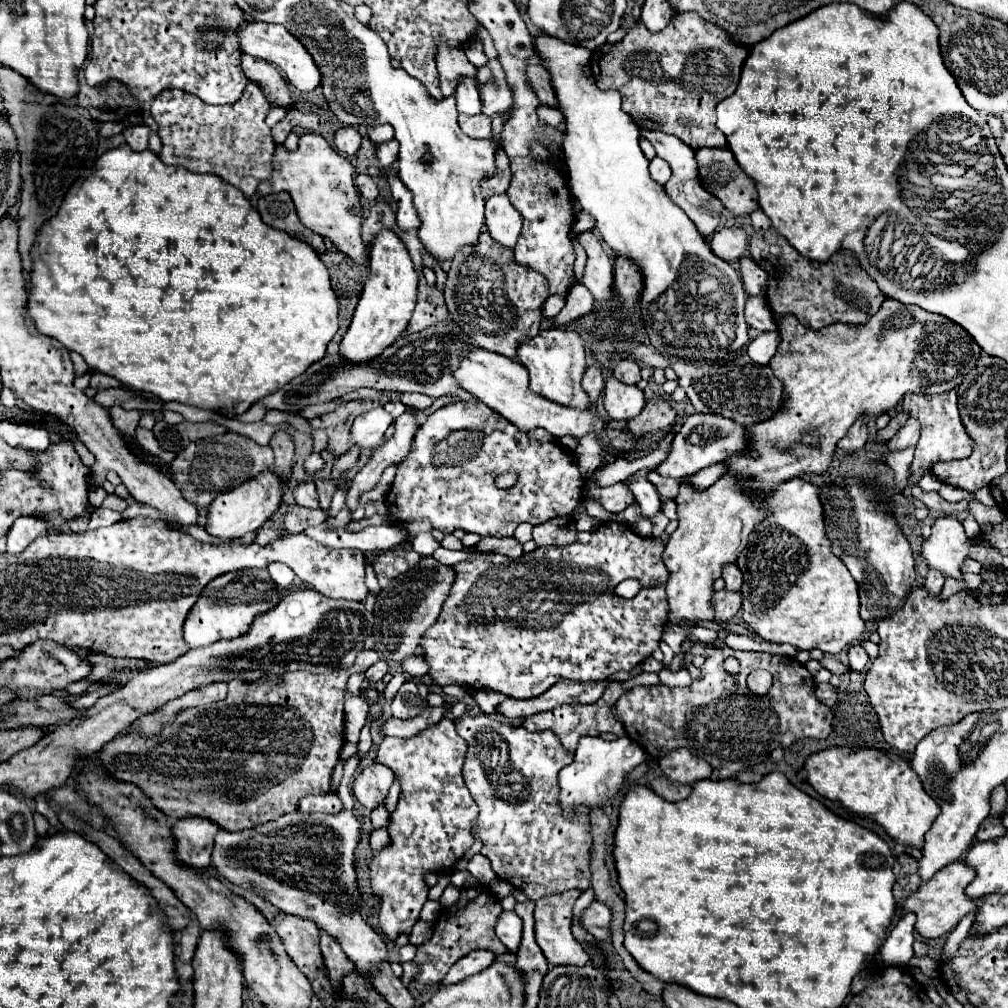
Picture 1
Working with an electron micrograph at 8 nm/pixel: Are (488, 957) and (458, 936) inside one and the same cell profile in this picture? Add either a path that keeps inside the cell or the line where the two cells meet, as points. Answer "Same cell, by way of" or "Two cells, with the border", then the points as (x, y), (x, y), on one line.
Two cells, with the border (441, 983), (450, 971), (450, 968), (458, 960), (470, 954), (470, 952), (489, 950), (496, 956)

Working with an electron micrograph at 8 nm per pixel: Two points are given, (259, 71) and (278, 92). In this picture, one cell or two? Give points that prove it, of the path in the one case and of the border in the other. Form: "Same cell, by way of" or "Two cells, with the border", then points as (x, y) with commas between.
Same cell, by way of (272, 82)

